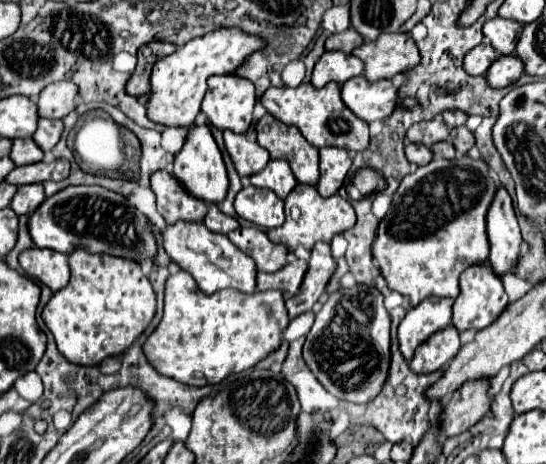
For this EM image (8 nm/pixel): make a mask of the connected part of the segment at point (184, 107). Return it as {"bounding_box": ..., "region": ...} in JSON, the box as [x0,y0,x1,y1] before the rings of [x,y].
{"bounding_box":[148,28,262,128],"region":[[[220,28],[208,32],[200,38],[190,40],[174,54],[158,60],[152,68],[150,76],[150,94],[148,94],[148,118],[162,126],[186,128],[194,124],[200,102],[206,94],[206,78],[212,74],[234,74],[236,68],[258,48],[262,48],[262,40],[250,34],[244,34],[238,28]]]}

